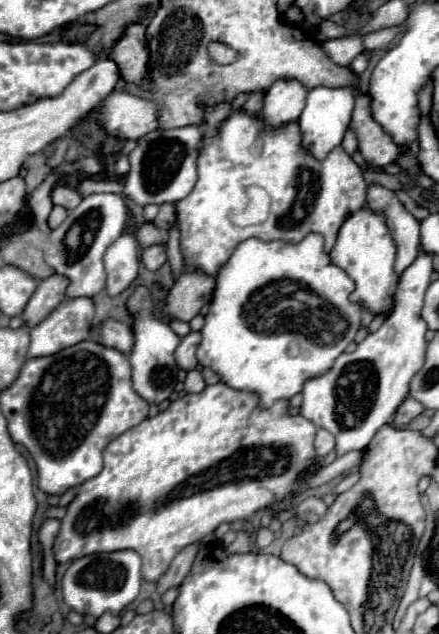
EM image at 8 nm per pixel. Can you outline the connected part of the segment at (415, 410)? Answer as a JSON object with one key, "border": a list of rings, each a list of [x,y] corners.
{"border":[[[407,397],[399,405],[399,409],[397,409],[395,417],[393,417],[393,427],[407,427],[421,413],[423,413],[423,405],[419,401],[413,401],[411,397]]]}

